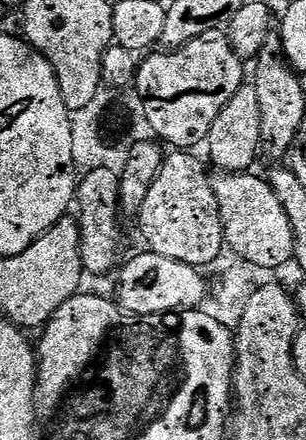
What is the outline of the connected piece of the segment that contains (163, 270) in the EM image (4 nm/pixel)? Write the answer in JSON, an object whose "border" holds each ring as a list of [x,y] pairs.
{"border":[[[153,249],[143,252],[121,264],[122,276],[118,279],[116,299],[123,311],[129,311],[131,315],[162,315],[194,309],[201,304],[198,302],[206,295],[206,279],[199,268],[164,257]]]}

